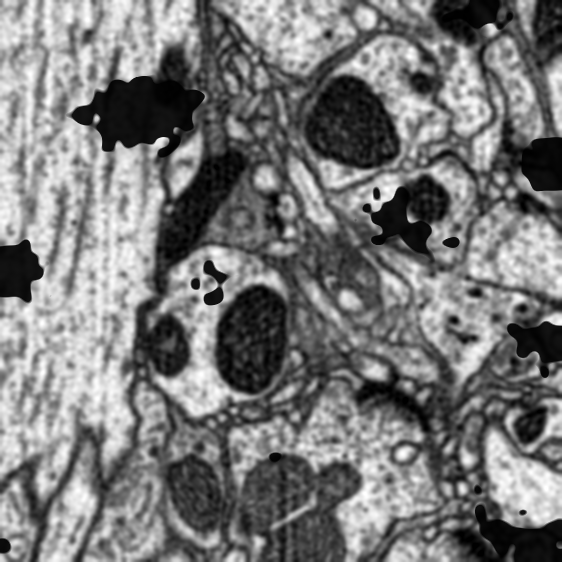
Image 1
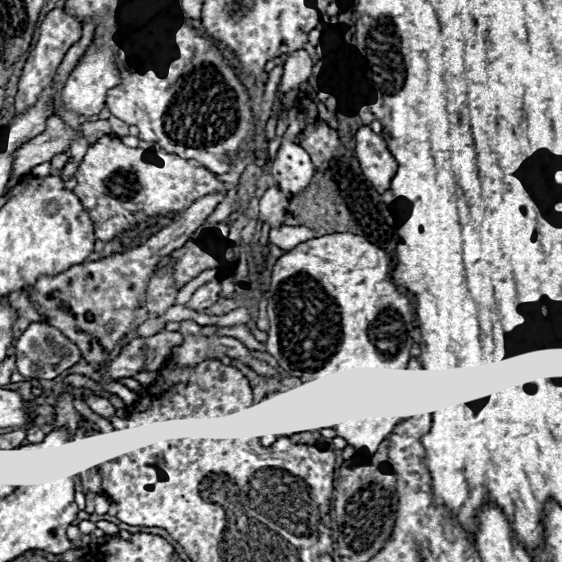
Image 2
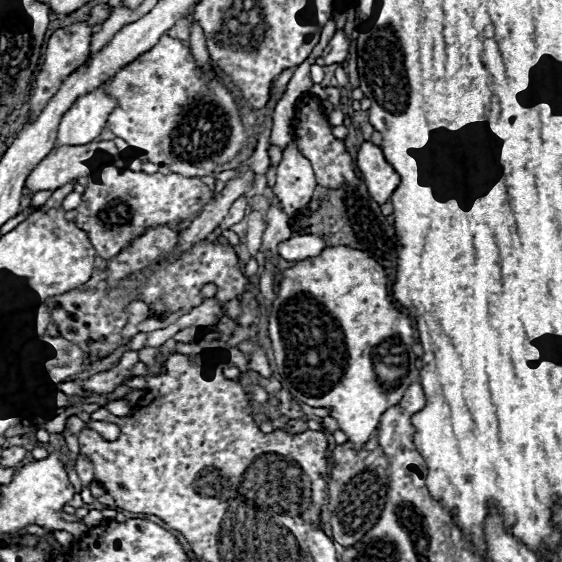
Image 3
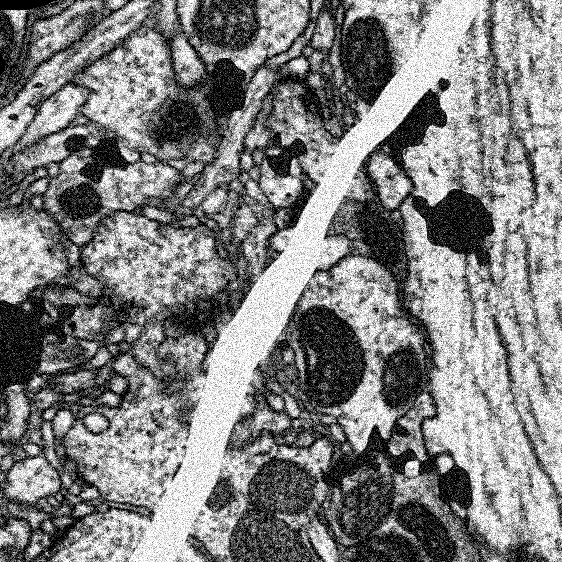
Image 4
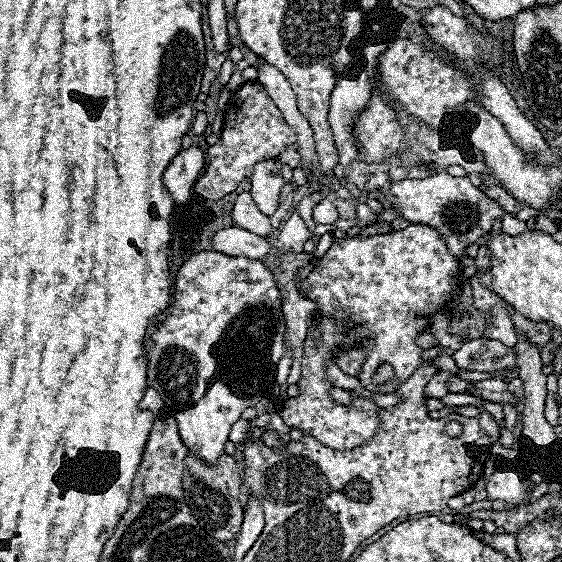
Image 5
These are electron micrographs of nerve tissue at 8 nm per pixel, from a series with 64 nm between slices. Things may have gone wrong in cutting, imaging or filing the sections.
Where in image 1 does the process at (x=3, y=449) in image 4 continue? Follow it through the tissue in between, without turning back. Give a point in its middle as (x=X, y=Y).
(x=554, y=453)

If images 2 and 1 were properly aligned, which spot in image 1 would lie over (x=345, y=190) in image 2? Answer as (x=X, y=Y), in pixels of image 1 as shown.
(x=214, y=200)

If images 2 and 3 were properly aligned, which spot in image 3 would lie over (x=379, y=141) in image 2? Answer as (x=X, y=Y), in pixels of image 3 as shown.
(x=381, y=153)

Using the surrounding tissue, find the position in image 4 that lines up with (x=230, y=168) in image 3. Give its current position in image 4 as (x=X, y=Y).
(x=209, y=157)

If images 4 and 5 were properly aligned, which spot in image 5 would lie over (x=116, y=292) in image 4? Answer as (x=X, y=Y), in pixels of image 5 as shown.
(x=426, y=302)

